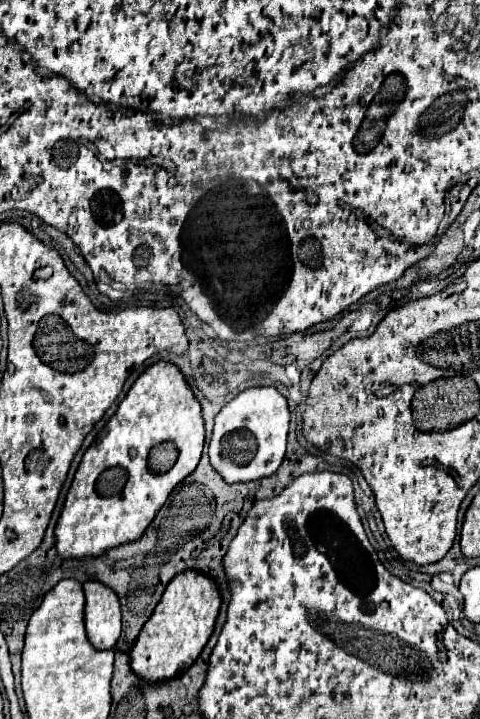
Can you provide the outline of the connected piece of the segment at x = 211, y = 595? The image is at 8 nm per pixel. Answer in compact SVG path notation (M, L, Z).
M193 568L177 574L165 588L161 602L131 648L131 666L135 674L149 678L149 682L163 682L165 678L175 678L185 672L213 634L221 602L219 586L211 576Z

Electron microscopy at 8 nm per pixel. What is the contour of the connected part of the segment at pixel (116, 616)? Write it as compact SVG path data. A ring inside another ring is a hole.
M97 580L83 584L85 590L85 626L93 646L113 648L121 634L121 604L117 594Z

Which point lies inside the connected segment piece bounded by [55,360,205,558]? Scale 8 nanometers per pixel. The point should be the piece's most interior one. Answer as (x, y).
(106, 506)

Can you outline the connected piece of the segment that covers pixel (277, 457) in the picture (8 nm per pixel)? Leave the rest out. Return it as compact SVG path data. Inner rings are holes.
M247 388L237 394L217 416L209 458L227 482L251 482L273 476L283 462L289 430L289 408L277 388Z

